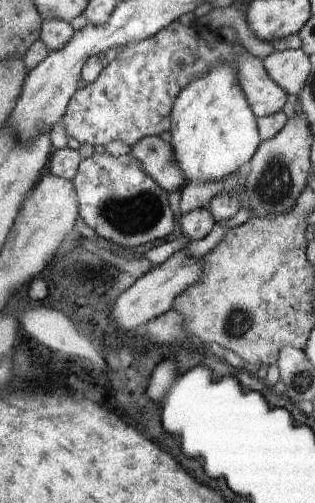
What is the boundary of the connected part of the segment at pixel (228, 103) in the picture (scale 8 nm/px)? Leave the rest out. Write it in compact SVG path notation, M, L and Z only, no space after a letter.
M219 62L211 72L201 74L193 82L189 82L175 100L171 110L171 148L175 152L175 160L179 170L188 180L202 179L220 180L225 176L235 174L243 164L251 161L257 152L261 138L257 127L257 116L249 108L249 102L243 94L243 88L237 82L237 72L229 62Z

